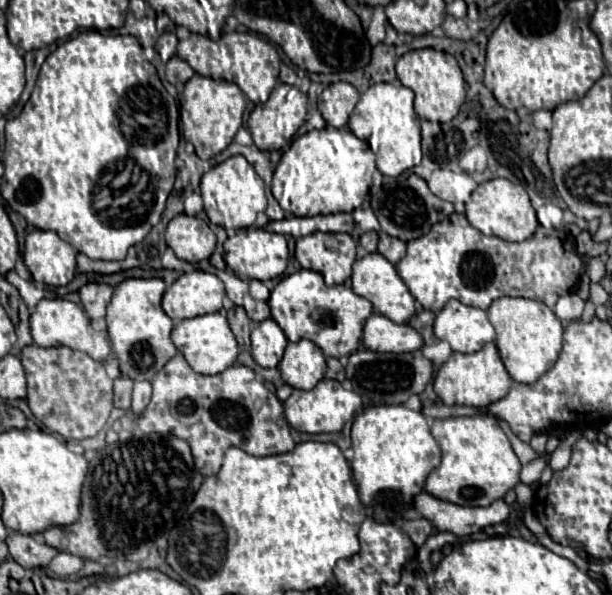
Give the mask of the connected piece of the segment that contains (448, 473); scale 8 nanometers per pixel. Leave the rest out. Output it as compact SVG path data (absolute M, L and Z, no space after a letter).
M491 415L435 419L431 435L443 451L441 465L427 477L425 491L457 505L491 505L519 483L521 463L513 447Z

